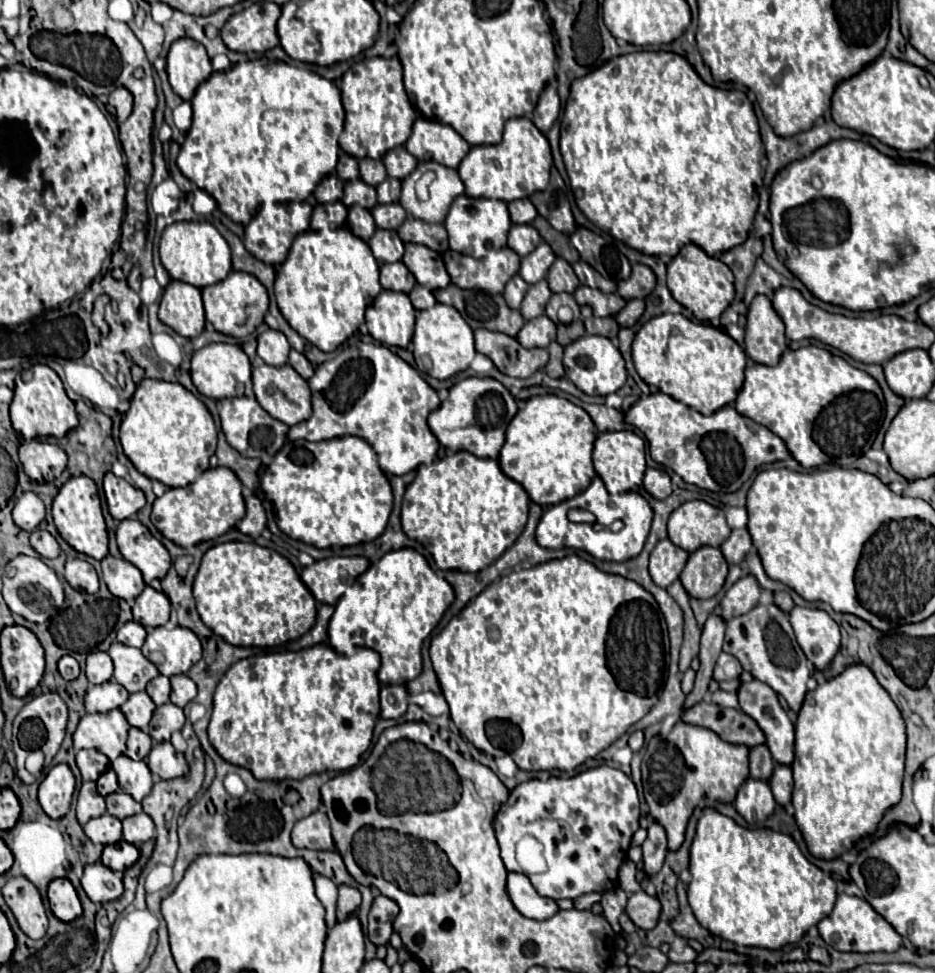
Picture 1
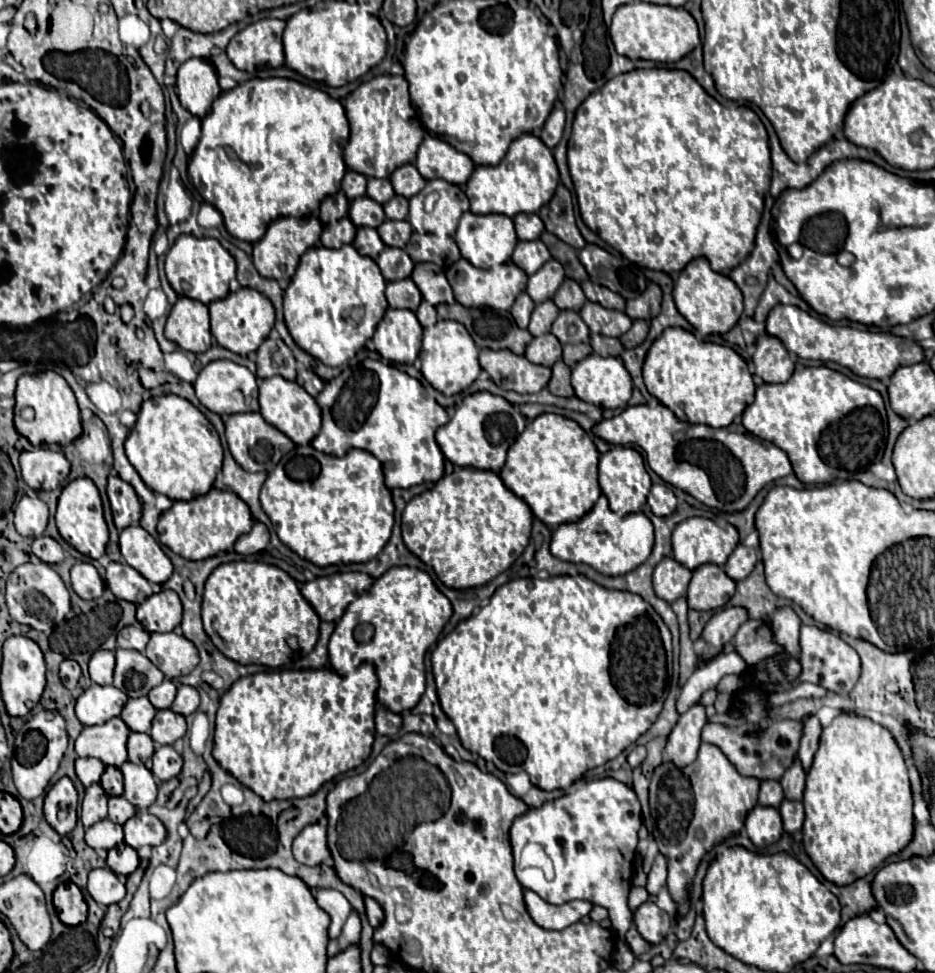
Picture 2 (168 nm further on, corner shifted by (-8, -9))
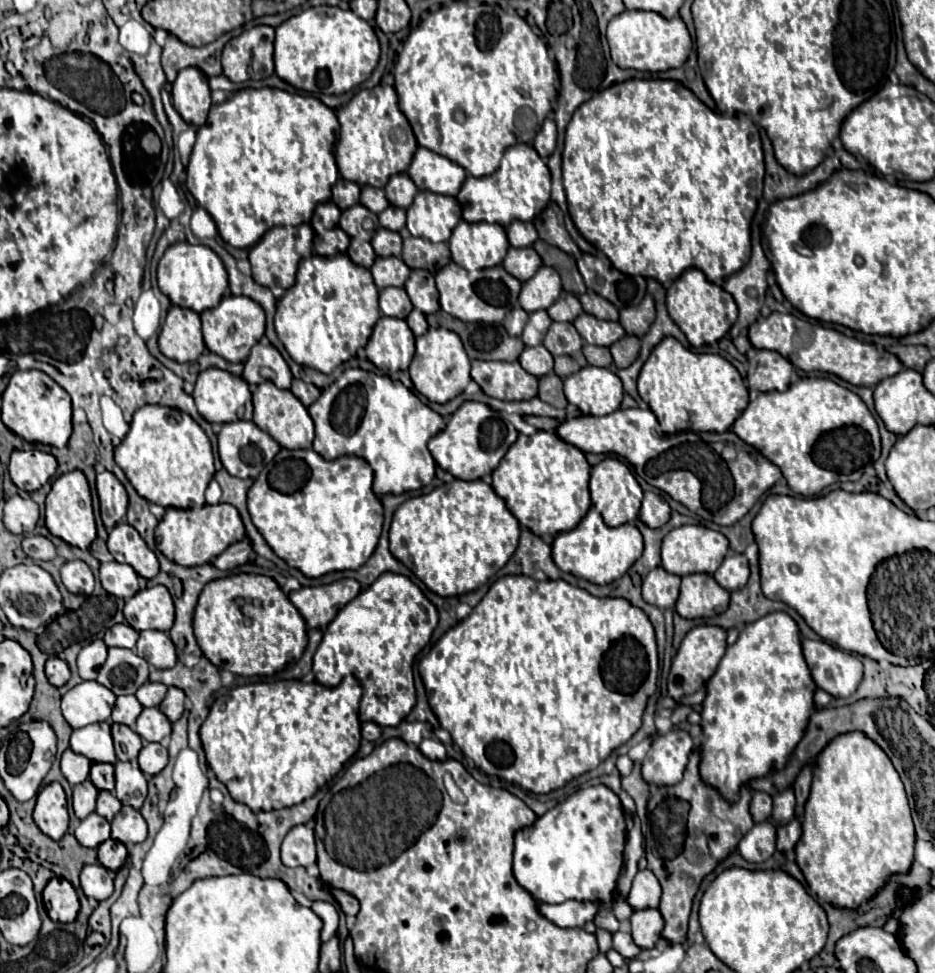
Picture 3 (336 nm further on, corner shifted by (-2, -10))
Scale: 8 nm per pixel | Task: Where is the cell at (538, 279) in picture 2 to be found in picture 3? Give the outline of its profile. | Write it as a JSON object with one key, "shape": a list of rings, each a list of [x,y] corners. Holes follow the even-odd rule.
{"shape":[[[541,267],[529,281],[523,283],[519,303],[527,313],[549,309],[561,295],[561,279],[553,267]]]}

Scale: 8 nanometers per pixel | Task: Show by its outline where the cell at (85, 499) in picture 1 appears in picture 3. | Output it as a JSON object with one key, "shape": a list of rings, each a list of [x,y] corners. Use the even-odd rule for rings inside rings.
{"shape":[[[81,471],[63,473],[53,481],[51,491],[45,499],[45,525],[51,531],[51,535],[63,539],[65,543],[79,547],[79,549],[89,549],[97,531],[95,531],[95,517],[93,517],[93,507],[91,507],[89,485]]]}

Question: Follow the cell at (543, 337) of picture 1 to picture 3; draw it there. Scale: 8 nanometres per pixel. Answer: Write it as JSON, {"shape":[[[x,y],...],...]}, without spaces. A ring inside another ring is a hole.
{"shape":[[[543,345],[525,347],[525,351],[519,357],[519,363],[527,373],[535,377],[543,377],[553,371],[553,357],[551,353],[547,353],[547,349],[543,349]]]}

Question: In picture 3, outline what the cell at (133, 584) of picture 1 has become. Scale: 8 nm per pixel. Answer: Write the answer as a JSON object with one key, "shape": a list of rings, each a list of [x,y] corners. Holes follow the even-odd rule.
{"shape":[[[117,561],[101,563],[99,581],[107,593],[111,593],[119,599],[129,599],[139,591],[137,579],[139,579],[139,575],[129,565],[123,565]]]}

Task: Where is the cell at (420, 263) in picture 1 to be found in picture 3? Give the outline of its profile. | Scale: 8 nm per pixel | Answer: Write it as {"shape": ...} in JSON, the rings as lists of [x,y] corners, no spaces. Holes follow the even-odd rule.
{"shape":[[[413,269],[405,291],[413,303],[415,309],[419,309],[423,315],[437,313],[439,311],[439,291],[435,289],[435,279],[425,269]]]}

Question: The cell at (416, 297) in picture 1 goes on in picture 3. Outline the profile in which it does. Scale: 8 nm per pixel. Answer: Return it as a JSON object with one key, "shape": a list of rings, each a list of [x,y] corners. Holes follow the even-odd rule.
{"shape":[[[413,309],[405,321],[407,321],[409,329],[411,329],[417,337],[419,337],[419,335],[423,335],[423,333],[427,331],[427,327],[429,327],[429,325],[427,325],[427,321],[425,321],[425,315],[423,315],[423,313],[419,313],[417,309]]]}

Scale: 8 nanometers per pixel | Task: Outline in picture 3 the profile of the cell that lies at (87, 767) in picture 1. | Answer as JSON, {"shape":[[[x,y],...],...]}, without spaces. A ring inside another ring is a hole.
{"shape":[[[65,749],[65,753],[61,755],[61,773],[71,785],[85,781],[89,777],[89,769],[91,769],[91,761],[87,761],[87,757],[73,753],[71,749]]]}

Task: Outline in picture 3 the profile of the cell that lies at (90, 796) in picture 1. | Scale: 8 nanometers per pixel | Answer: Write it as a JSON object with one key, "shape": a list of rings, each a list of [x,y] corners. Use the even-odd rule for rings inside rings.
{"shape":[[[85,779],[83,783],[73,787],[73,811],[79,819],[95,811],[95,801],[97,801],[97,789],[91,783],[91,779]]]}

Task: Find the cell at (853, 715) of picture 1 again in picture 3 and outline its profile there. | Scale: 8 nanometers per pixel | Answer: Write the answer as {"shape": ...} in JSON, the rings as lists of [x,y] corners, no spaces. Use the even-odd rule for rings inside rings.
{"shape":[[[863,733],[835,737],[813,769],[803,835],[795,847],[809,889],[837,909],[859,909],[885,887],[891,875],[909,873],[913,847],[911,809],[889,757]]]}

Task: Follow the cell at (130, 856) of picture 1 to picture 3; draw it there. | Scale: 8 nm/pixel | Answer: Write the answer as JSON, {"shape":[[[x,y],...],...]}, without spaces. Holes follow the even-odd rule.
{"shape":[[[107,839],[97,847],[97,851],[99,851],[99,863],[111,871],[117,871],[127,861],[127,849],[121,841]]]}

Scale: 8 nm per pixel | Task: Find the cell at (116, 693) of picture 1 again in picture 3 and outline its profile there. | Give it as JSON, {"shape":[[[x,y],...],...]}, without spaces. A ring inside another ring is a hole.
{"shape":[[[81,681],[69,689],[61,699],[61,711],[65,721],[73,727],[85,727],[97,721],[109,721],[115,695],[97,681]]]}

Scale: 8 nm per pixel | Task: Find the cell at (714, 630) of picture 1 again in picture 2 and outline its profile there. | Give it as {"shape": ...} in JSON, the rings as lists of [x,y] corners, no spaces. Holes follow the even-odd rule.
{"shape":[[[695,702],[685,714],[679,716],[679,722],[669,734],[669,740],[665,746],[669,758],[679,768],[691,764],[697,758],[697,748],[701,744],[701,728],[705,724],[707,724],[707,714],[701,702]]]}

